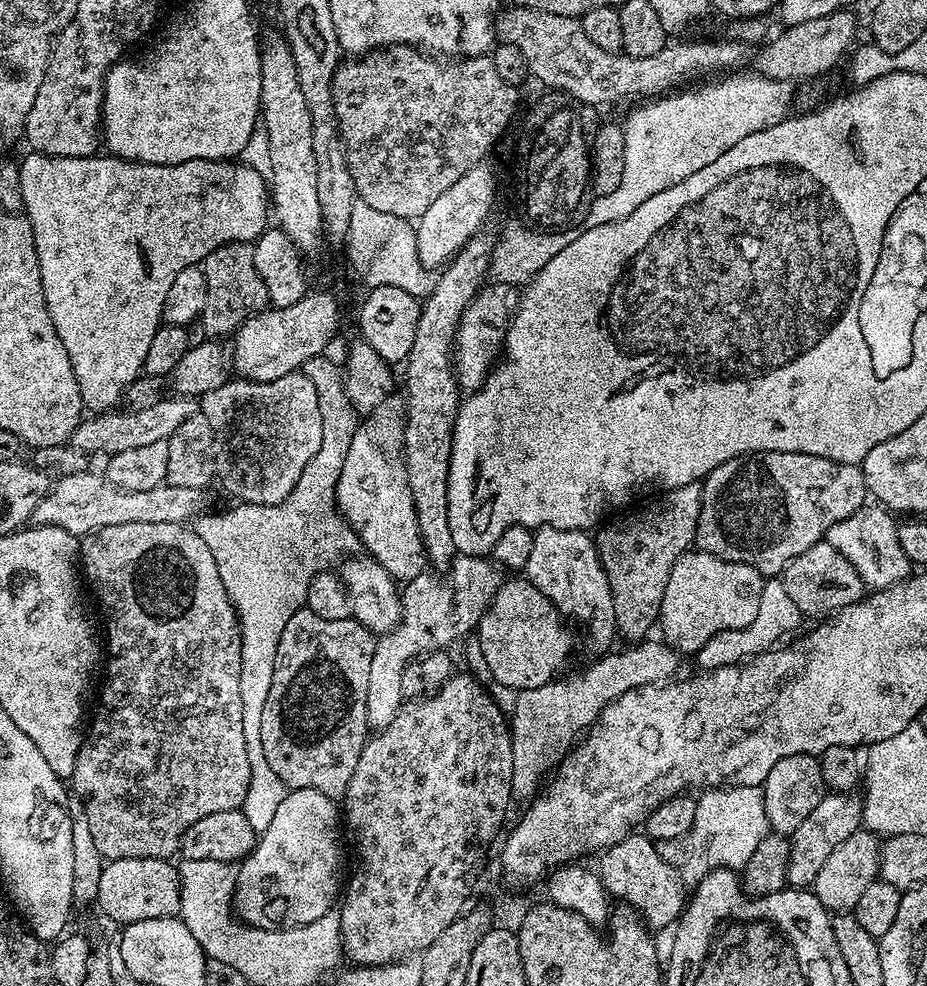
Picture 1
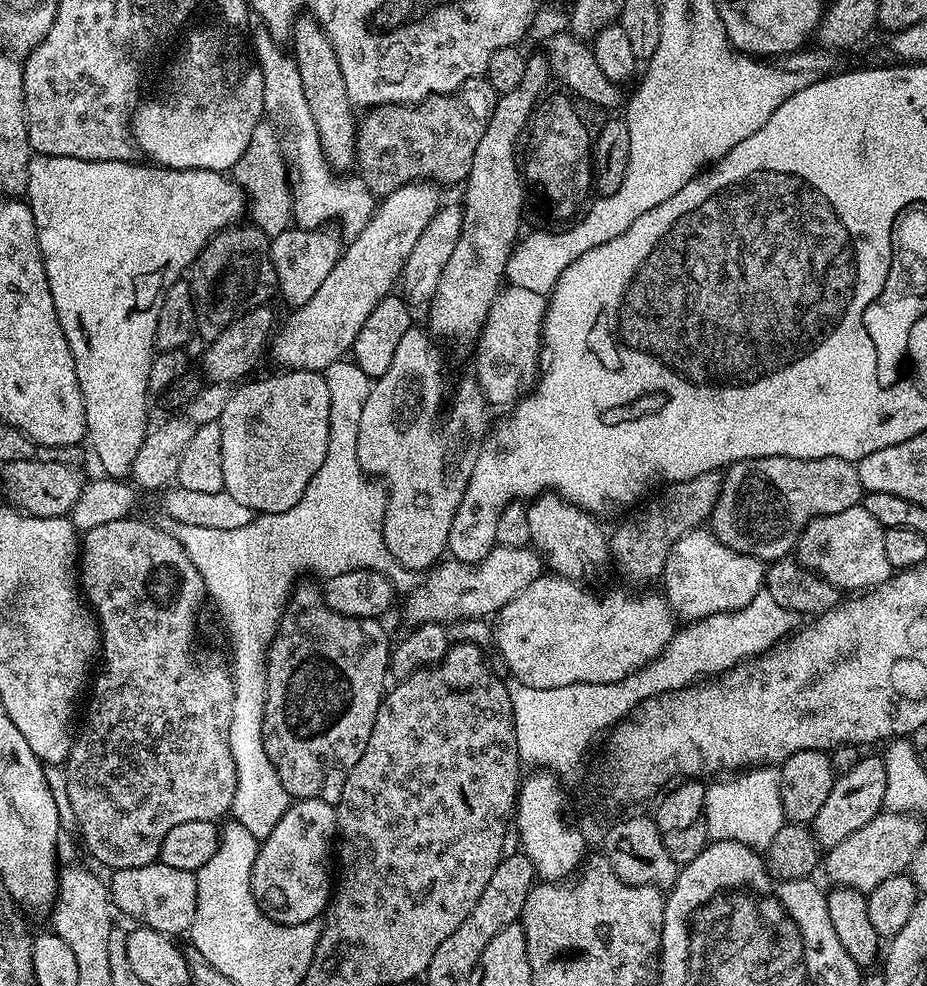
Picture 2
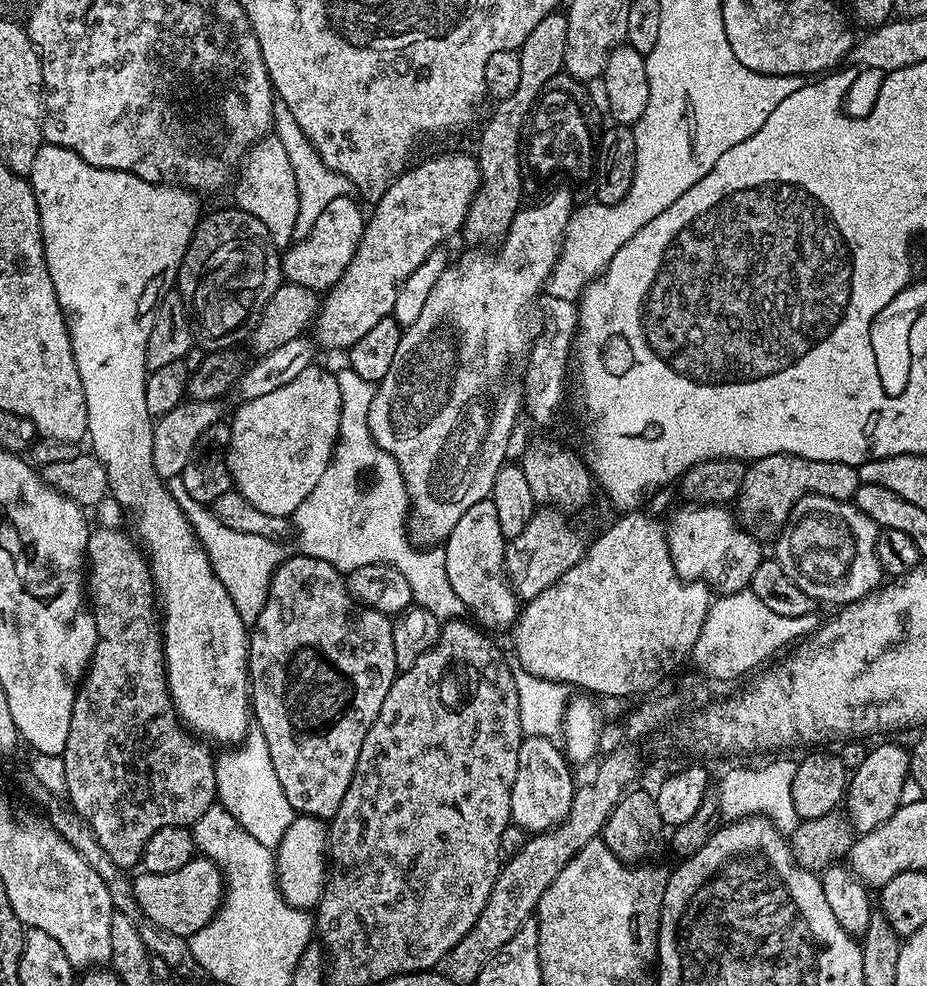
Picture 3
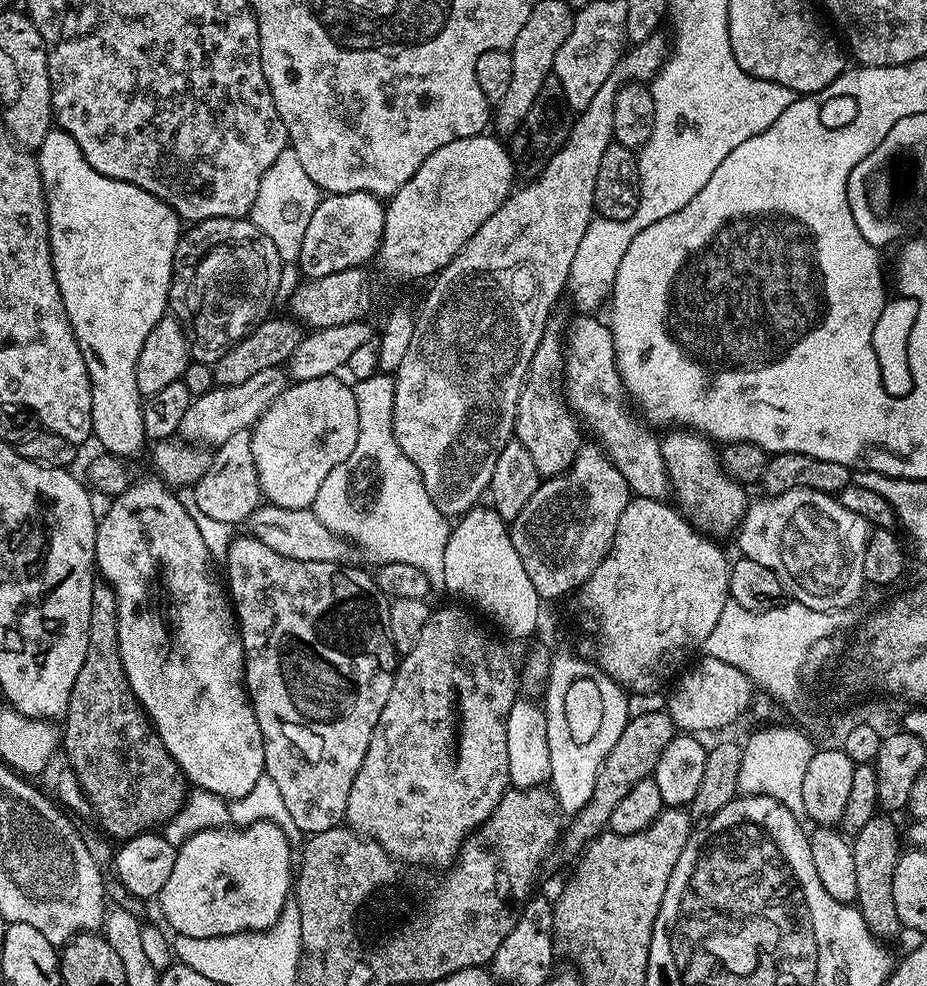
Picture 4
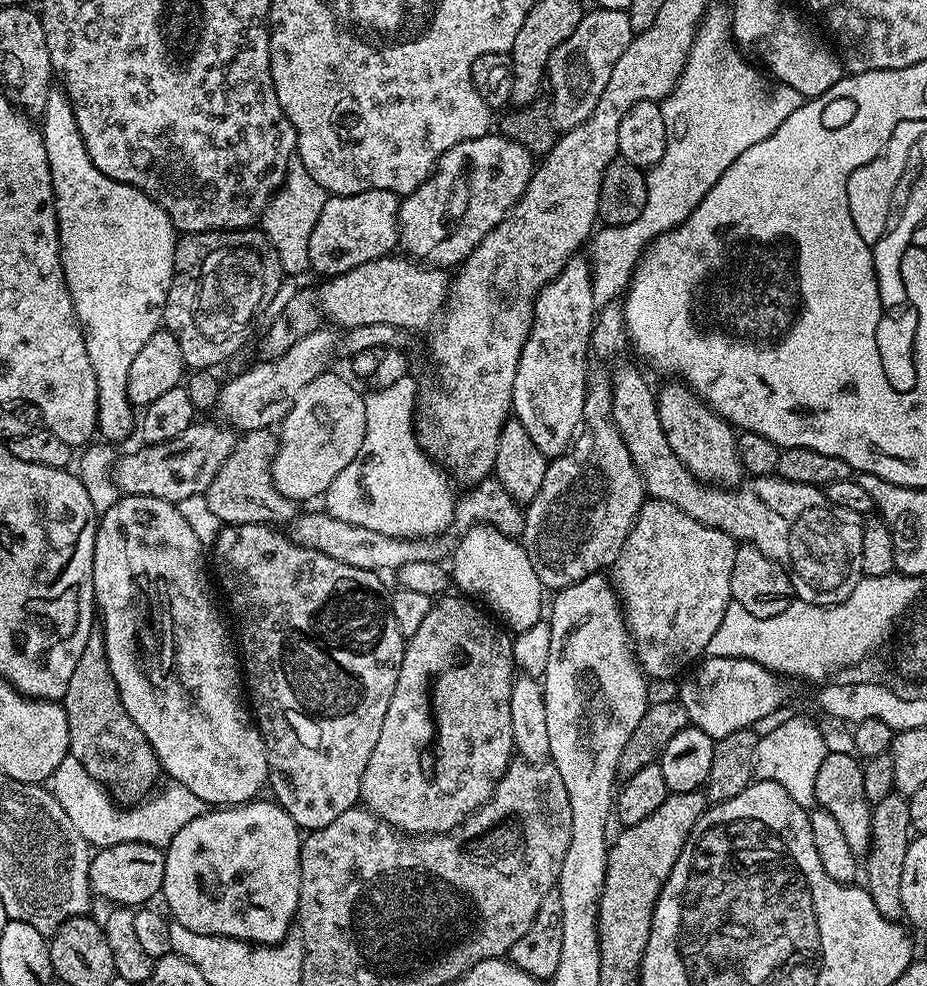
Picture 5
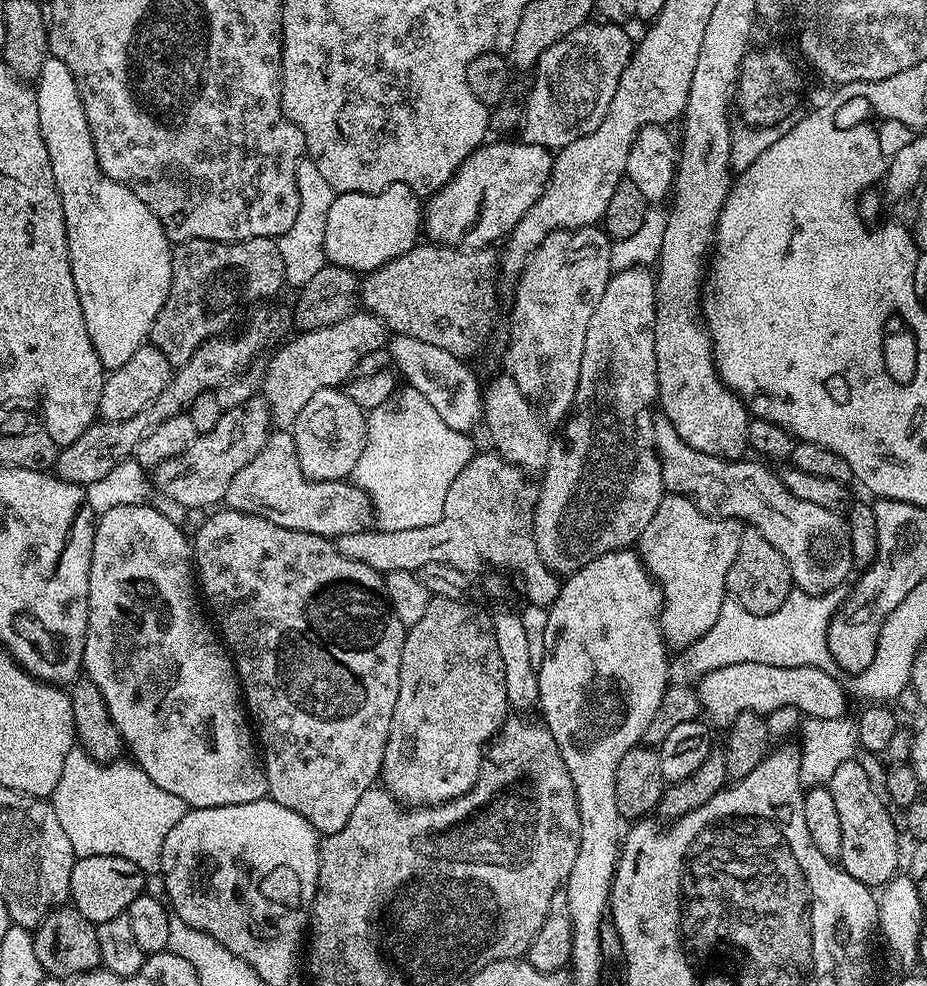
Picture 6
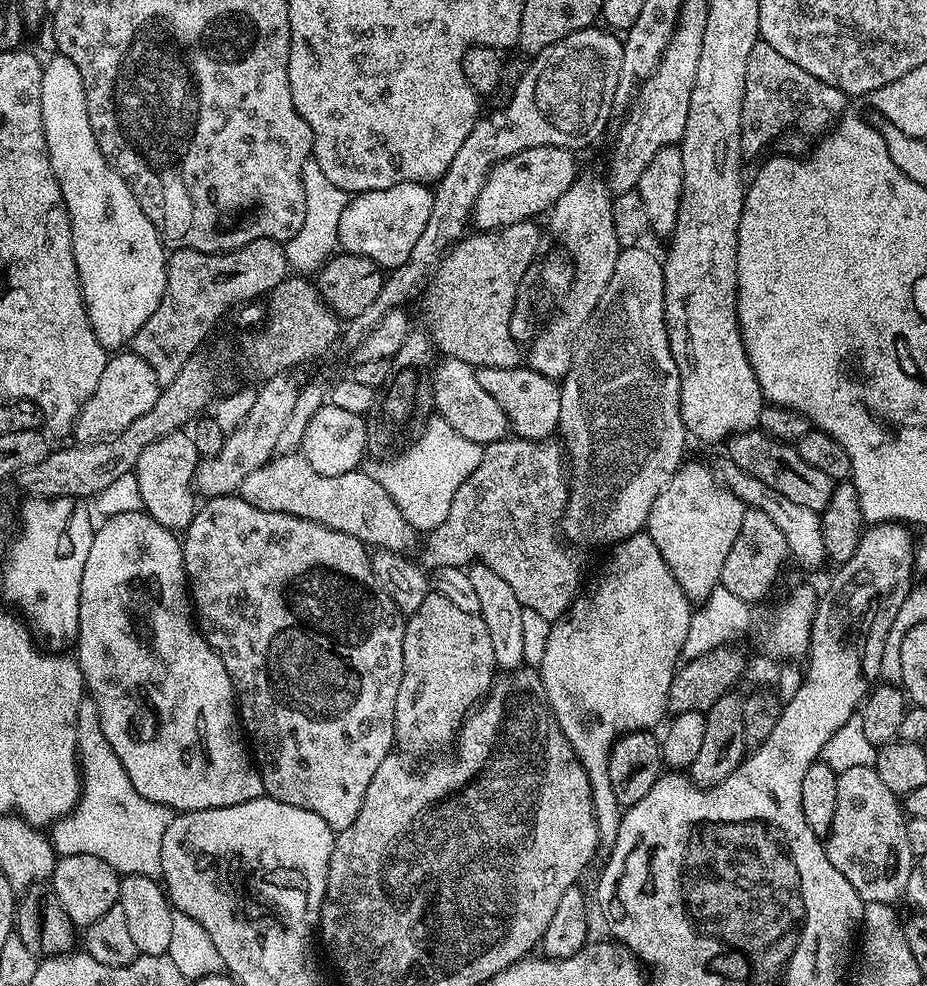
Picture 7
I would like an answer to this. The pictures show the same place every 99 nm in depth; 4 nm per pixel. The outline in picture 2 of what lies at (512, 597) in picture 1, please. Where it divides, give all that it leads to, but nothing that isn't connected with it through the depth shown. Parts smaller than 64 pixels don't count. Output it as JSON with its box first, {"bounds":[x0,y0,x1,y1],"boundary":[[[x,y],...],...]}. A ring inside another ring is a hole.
{"bounds":[496,574,678,686],"boundary":[[[541,574],[496,613],[496,648],[511,675],[526,686],[618,682],[658,658],[678,631],[677,617],[659,591],[641,596],[608,592],[599,600],[580,587],[555,574]]]}

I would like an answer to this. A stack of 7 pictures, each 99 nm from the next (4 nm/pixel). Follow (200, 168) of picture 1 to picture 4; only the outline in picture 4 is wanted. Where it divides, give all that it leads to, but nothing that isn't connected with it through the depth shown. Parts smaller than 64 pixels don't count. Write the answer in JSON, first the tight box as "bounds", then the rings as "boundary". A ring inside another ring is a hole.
{"bounds":[35,130,265,797],"boundary":[[[53,130],[46,134],[42,146],[35,153],[36,164],[40,168],[40,177],[44,187],[44,200],[48,203],[48,241],[52,251],[52,265],[58,282],[58,290],[62,294],[62,306],[66,306],[66,318],[70,318],[70,326],[76,335],[78,346],[82,350],[82,358],[86,362],[88,377],[92,383],[92,431],[95,439],[100,439],[100,448],[105,452],[121,458],[128,458],[131,452],[139,450],[146,444],[144,434],[144,410],[142,397],[138,390],[138,378],[136,367],[138,358],[142,354],[142,346],[146,338],[150,338],[150,330],[166,315],[169,307],[168,291],[172,288],[172,267],[174,266],[174,254],[182,235],[182,221],[176,212],[166,201],[158,199],[154,194],[134,186],[130,182],[122,182],[114,178],[106,178],[106,174],[98,174],[90,162],[78,150],[78,142],[70,138],[70,134],[59,130]],[[153,478],[153,480],[140,480],[137,482],[129,483],[128,489],[121,494],[121,496],[115,497],[108,504],[107,514],[98,521],[96,526],[96,562],[95,567],[97,569],[102,568],[103,572],[108,574],[110,577],[109,581],[115,586],[117,595],[119,596],[118,606],[120,609],[120,633],[121,633],[121,651],[125,661],[125,672],[128,673],[129,679],[133,685],[133,691],[136,693],[137,697],[141,700],[143,707],[148,711],[149,717],[153,721],[153,727],[157,730],[157,735],[160,740],[163,741],[169,753],[171,753],[173,760],[179,765],[180,769],[184,774],[192,781],[196,782],[195,787],[201,792],[213,792],[222,797],[229,796],[241,796],[249,792],[253,788],[254,782],[262,775],[265,775],[264,770],[264,739],[262,738],[262,730],[258,726],[258,718],[254,714],[252,709],[252,701],[248,699],[248,689],[244,686],[244,647],[242,646],[242,638],[240,637],[240,626],[236,619],[236,613],[234,611],[234,605],[230,599],[229,593],[226,591],[225,585],[222,583],[218,577],[212,573],[212,563],[214,563],[214,557],[211,552],[209,552],[206,542],[202,542],[202,530],[198,530],[196,525],[196,517],[190,511],[189,505],[179,500],[175,496],[173,489],[169,485],[165,484],[163,480],[159,478]]]}

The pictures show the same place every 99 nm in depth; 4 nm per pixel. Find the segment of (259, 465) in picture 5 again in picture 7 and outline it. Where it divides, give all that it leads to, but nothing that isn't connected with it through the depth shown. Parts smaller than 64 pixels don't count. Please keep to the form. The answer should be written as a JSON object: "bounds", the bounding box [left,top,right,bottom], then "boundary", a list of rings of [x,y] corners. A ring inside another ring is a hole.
{"bounds":[238,451,418,553],"boundary":[[[299,451],[277,454],[267,460],[254,474],[246,474],[238,494],[258,510],[290,514],[310,522],[324,524],[330,530],[350,534],[366,546],[389,548],[392,552],[407,553],[418,539],[416,529],[402,518],[402,510],[394,506],[394,498],[386,494],[375,475],[355,470],[327,477],[318,474]]]}

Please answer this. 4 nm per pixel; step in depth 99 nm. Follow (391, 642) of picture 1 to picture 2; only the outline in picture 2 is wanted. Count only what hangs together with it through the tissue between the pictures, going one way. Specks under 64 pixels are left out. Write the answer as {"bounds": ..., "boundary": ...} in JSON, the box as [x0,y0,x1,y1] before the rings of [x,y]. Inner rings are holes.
{"bounds":[404,544,545,626],"boundary":[[[496,544],[479,564],[463,564],[461,560],[445,559],[437,563],[412,589],[408,598],[412,600],[404,604],[404,616],[412,626],[425,622],[459,622],[495,617],[508,601],[518,598],[518,594],[522,594],[530,582],[539,578],[545,568],[540,553],[531,546],[515,548]]]}

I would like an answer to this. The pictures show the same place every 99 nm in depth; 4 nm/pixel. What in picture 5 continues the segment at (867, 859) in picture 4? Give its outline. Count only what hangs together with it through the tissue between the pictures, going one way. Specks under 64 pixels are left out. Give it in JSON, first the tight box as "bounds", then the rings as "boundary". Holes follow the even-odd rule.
{"bounds":[862,790,910,922],"boundary":[[[893,790],[881,801],[872,804],[872,844],[868,847],[866,859],[862,864],[862,880],[868,889],[870,898],[874,898],[874,906],[878,906],[878,914],[887,920],[897,922],[904,920],[904,911],[902,910],[902,865],[906,862],[906,850],[910,839],[910,806],[908,797],[900,795]]]}

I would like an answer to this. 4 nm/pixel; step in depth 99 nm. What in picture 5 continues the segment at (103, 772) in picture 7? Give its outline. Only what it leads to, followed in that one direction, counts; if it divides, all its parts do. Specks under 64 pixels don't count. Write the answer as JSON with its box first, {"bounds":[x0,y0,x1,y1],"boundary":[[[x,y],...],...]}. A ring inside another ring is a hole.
{"bounds":[50,754,206,849],"boundary":[[[69,754],[58,762],[58,770],[54,770],[50,781],[50,790],[54,798],[58,798],[58,806],[66,810],[66,818],[74,822],[74,830],[78,830],[78,834],[82,834],[93,849],[109,848],[122,842],[142,842],[167,849],[169,840],[178,834],[178,830],[182,830],[182,826],[186,826],[186,822],[204,815],[206,805],[198,794],[186,790],[186,786],[175,782],[165,785],[164,789],[161,787],[155,794],[125,810],[112,799],[108,789],[86,774],[86,766]]]}

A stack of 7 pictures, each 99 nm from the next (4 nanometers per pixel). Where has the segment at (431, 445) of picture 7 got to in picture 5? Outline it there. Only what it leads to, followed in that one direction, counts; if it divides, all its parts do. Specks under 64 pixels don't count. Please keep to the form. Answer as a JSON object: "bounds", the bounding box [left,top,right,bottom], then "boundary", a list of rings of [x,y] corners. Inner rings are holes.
{"bounds":[322,375,454,540],"boundary":[[[411,375],[403,376],[394,386],[377,388],[364,396],[365,441],[354,460],[334,478],[322,496],[323,511],[334,518],[366,526],[366,530],[378,530],[378,534],[397,536],[399,540],[436,538],[439,532],[453,527],[454,495],[448,489],[449,477],[416,439],[414,413],[418,407],[418,387],[412,379]]]}

